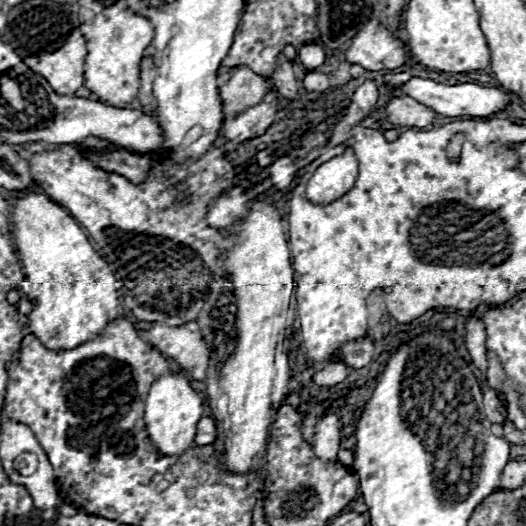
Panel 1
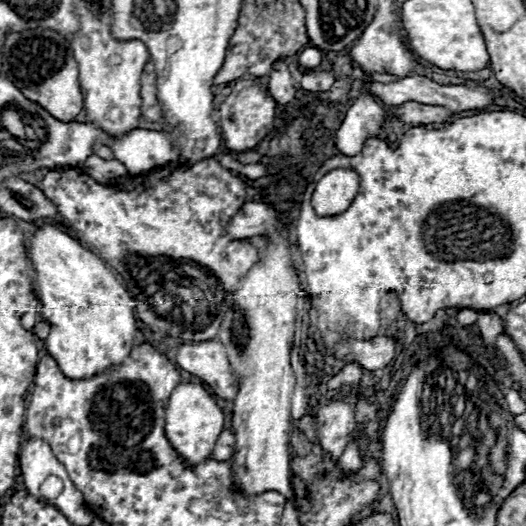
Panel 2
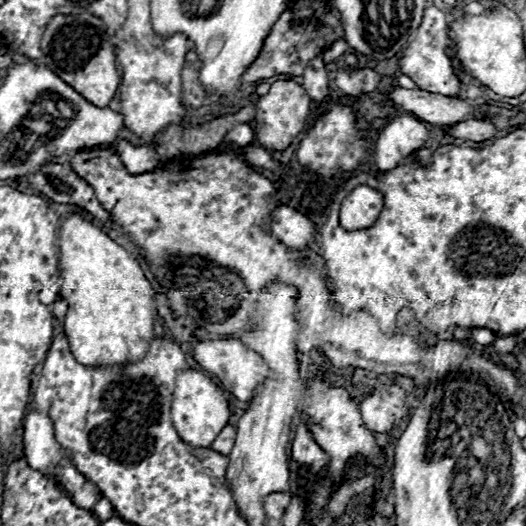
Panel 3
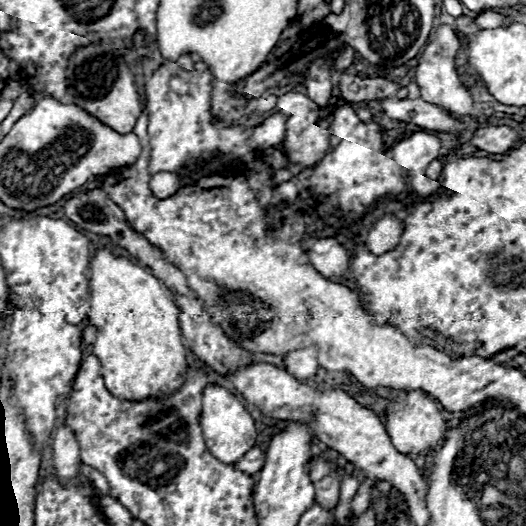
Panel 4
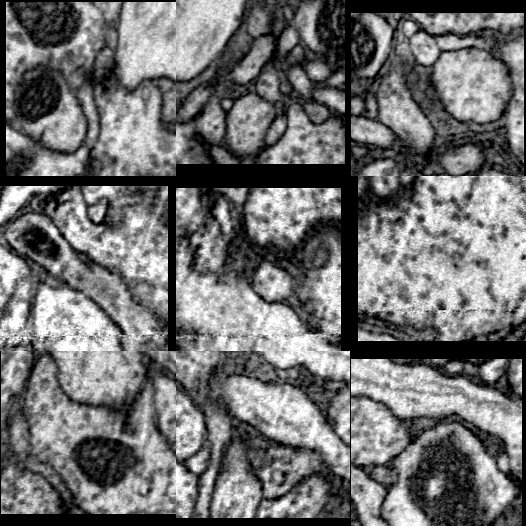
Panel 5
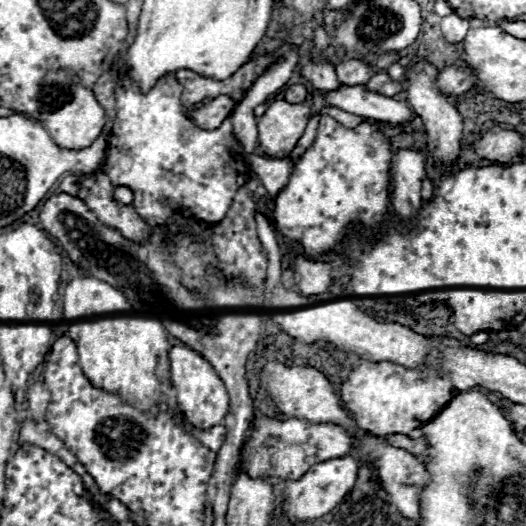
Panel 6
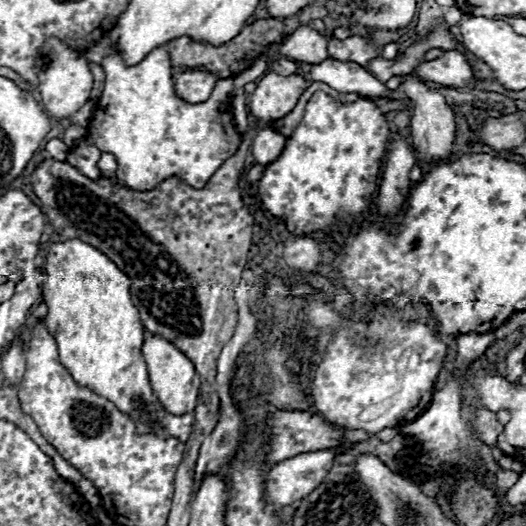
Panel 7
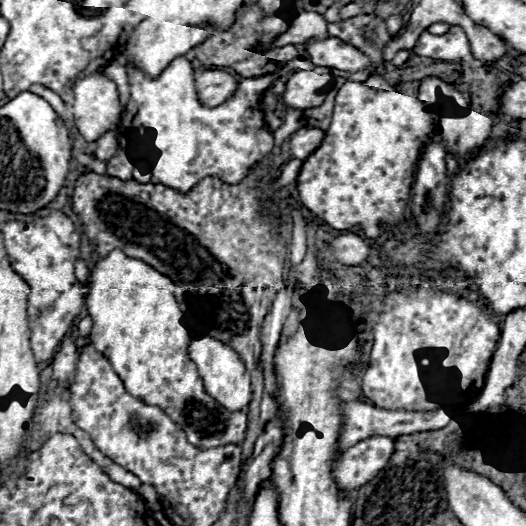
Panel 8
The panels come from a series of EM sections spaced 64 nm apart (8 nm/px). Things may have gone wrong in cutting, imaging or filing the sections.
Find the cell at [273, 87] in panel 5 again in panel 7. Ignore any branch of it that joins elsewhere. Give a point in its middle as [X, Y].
[282, 67]

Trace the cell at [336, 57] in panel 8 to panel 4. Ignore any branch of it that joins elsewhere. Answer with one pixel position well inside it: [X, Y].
[429, 117]

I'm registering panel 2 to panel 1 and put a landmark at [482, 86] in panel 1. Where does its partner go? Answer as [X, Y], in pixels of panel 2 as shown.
[483, 82]

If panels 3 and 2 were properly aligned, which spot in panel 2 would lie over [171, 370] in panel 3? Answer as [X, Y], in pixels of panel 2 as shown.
[159, 379]

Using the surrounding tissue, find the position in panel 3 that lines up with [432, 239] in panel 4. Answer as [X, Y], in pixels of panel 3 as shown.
[404, 220]

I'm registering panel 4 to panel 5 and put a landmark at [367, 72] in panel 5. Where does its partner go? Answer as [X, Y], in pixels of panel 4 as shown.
[410, 48]

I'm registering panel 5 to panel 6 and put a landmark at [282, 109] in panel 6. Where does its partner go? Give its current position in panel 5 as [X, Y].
[249, 103]

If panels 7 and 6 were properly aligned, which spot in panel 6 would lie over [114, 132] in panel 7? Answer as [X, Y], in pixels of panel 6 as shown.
[123, 166]

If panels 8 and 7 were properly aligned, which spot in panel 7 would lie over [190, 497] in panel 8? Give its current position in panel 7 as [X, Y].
[128, 492]

